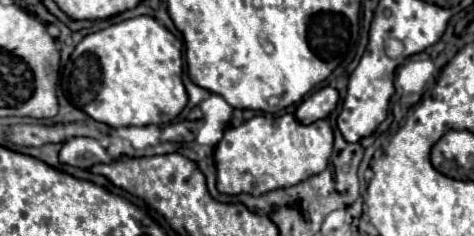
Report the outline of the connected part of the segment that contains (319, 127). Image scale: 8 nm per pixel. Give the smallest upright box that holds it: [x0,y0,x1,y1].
[215,114,333,196]

